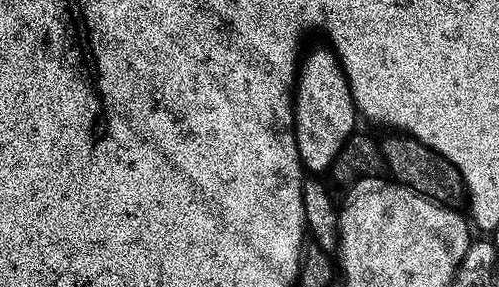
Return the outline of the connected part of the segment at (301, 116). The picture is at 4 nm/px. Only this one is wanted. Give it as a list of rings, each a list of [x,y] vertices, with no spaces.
[[[331,48],[312,49],[298,62],[298,72],[292,99],[294,123],[300,163],[312,175],[331,170],[334,159],[342,151],[346,139],[357,132],[358,114],[352,92],[340,59]]]

